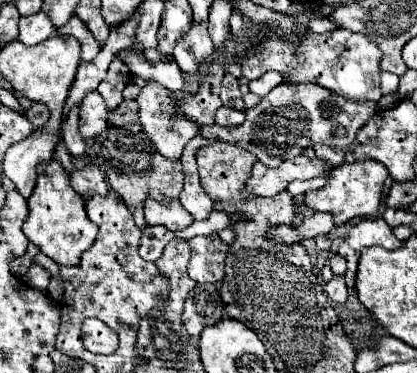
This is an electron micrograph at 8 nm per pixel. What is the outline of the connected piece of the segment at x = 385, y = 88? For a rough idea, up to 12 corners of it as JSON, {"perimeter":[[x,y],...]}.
{"perimeter":[[382,72],[382,94],[396,92],[398,76]]}

